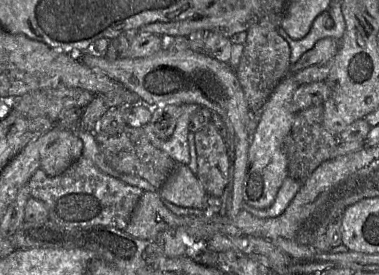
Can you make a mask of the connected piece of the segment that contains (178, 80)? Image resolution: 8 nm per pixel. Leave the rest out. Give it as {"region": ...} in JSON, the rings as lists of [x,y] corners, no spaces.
{"region":[[[163,47],[157,53],[142,58],[123,58],[110,60],[104,55],[95,55],[87,51],[82,53],[73,53],[77,58],[90,69],[102,72],[108,77],[118,81],[125,88],[134,92],[141,103],[153,108],[166,104],[196,104],[208,108],[211,112],[217,112],[223,119],[225,131],[225,143],[228,148],[230,157],[230,193],[227,198],[227,218],[233,220],[242,209],[243,196],[242,187],[244,177],[247,171],[248,149],[250,144],[250,131],[252,135],[257,127],[255,114],[252,114],[248,103],[245,99],[243,89],[236,76],[235,69],[231,68],[228,63],[220,62],[203,53],[198,53],[190,48],[187,49],[170,49]]]}

